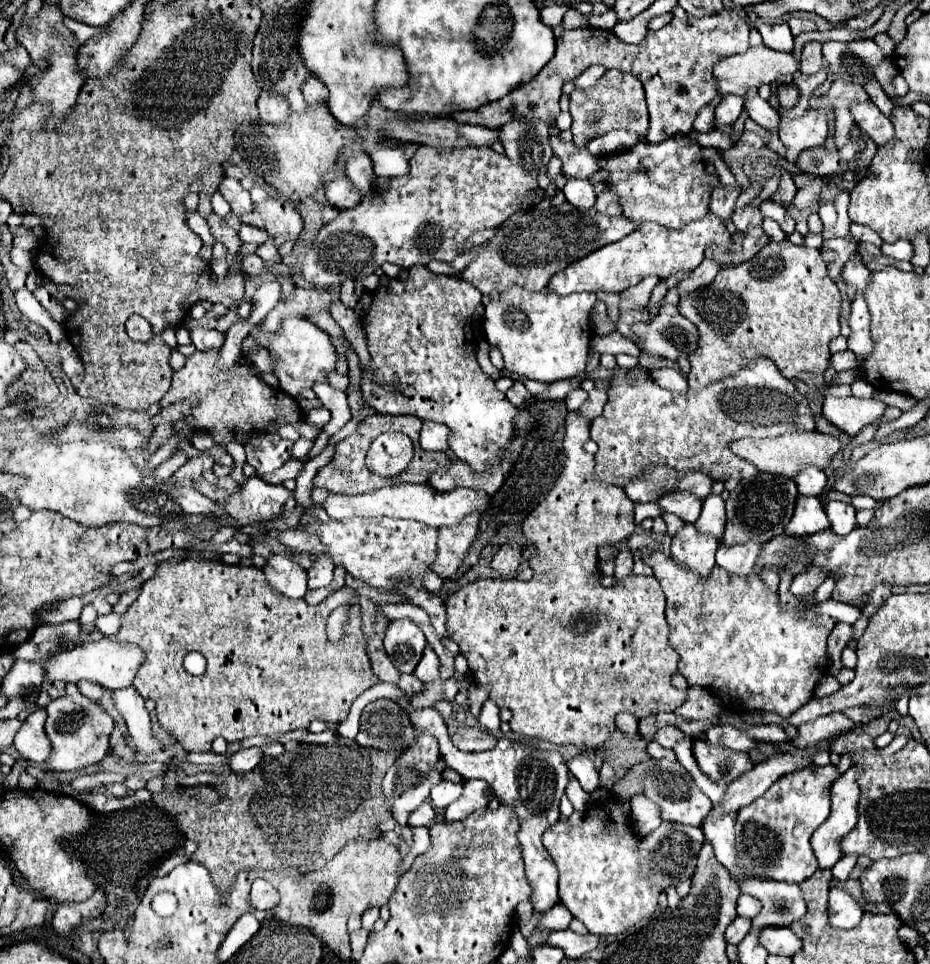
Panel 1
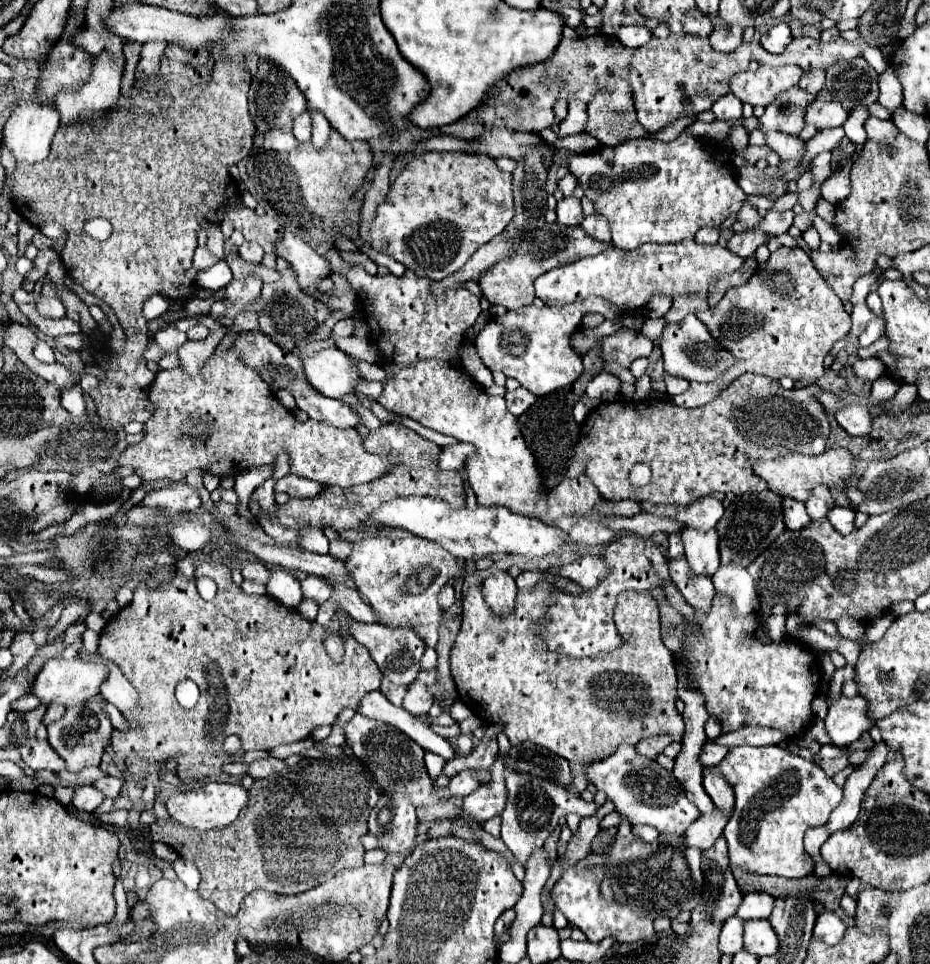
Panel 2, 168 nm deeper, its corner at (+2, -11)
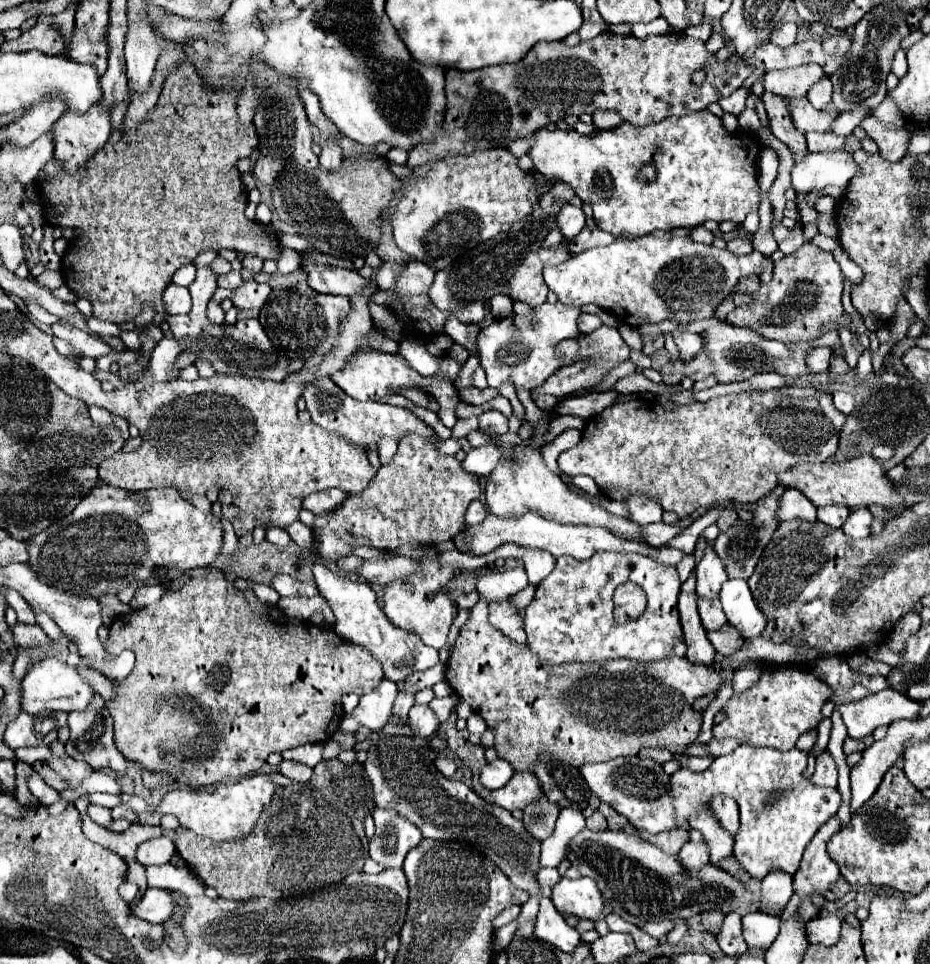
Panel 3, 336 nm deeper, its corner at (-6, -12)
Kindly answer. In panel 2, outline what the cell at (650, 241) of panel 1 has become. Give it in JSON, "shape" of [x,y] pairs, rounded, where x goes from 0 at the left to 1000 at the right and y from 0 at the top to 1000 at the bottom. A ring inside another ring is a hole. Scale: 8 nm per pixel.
{"shape":[[[745,248],[730,252],[694,252],[681,260],[655,256],[638,267],[627,267],[614,275],[592,279],[575,289],[575,304],[586,316],[610,316],[627,312],[633,306],[659,314],[668,325],[689,321],[702,306],[717,306],[722,310],[739,304],[760,308],[762,296],[775,285],[792,281],[801,273],[799,267],[786,262],[775,254],[752,254]]]}

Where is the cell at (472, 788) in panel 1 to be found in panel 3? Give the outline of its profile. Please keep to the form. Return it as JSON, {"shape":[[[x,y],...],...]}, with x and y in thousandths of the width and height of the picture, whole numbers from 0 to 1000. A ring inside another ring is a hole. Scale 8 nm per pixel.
{"shape":[[[555,800],[549,809],[541,815],[530,820],[522,832],[534,834],[547,842],[565,838],[569,832],[582,826],[582,815],[573,802]]]}

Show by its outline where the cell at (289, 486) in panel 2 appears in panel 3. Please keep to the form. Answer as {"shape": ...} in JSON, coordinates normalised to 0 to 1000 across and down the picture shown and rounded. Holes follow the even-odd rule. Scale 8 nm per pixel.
{"shape":[[[345,508],[345,510],[337,510],[332,515],[326,517],[326,527],[334,529],[337,533],[347,533],[354,529],[360,529],[369,519],[373,517],[373,512],[369,508]]]}

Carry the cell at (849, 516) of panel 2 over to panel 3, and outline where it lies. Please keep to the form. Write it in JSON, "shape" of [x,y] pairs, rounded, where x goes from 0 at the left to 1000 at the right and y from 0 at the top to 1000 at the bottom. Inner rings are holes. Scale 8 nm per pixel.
{"shape":[[[919,527],[919,529],[915,529],[913,537],[909,539],[909,544],[904,548],[915,558],[932,558],[937,539],[939,539],[939,535],[932,527]]]}

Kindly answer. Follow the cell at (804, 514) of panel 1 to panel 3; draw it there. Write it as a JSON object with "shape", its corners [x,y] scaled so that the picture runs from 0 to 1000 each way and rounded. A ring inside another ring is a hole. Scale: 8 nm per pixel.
{"shape":[[[846,506],[846,510],[842,510],[842,515],[840,515],[840,527],[835,529],[838,539],[861,537],[861,539],[874,541],[874,539],[878,539],[876,533],[878,533],[878,527],[859,508]]]}

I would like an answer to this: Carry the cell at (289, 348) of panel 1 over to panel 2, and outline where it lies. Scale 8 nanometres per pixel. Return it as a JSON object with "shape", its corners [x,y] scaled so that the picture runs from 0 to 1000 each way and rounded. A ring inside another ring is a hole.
{"shape":[[[354,360],[326,370],[328,391],[345,410],[367,414],[382,406],[386,395],[392,395],[377,370],[362,360]]]}

